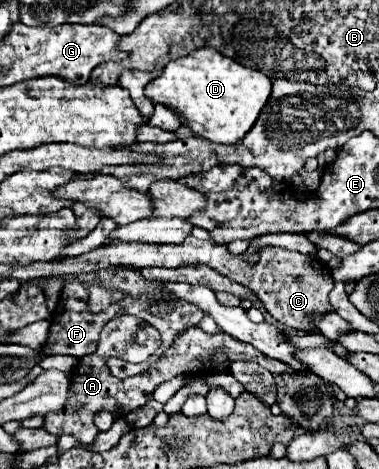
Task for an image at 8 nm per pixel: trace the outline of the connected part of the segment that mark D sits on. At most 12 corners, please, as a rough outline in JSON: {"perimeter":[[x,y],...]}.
{"perimeter":[[205,47],[167,63],[145,95],[195,135],[231,145],[271,79]]}

